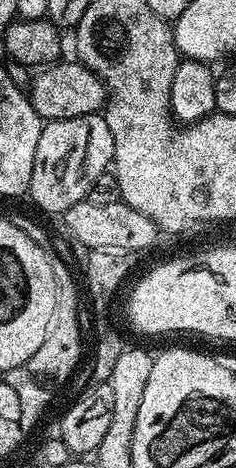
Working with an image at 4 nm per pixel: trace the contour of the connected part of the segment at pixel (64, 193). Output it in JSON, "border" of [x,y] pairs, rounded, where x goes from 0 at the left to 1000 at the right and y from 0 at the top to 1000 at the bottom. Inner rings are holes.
{"border":[[[445,246],[199,256],[169,278],[169,303],[153,303],[153,346],[136,346],[119,421],[178,453],[271,457],[322,432],[364,425],[390,389],[479,348],[475,278],[458,278]]]}

